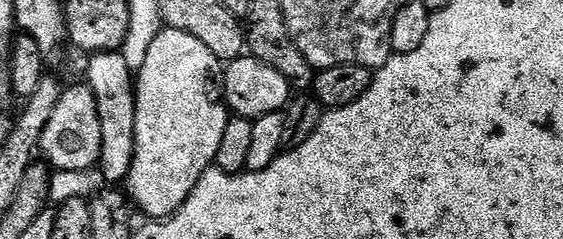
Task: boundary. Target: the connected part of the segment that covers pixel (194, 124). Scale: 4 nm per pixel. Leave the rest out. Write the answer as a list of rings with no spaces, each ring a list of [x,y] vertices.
[[[164,28],[158,33],[156,40],[152,40],[152,44],[148,48],[148,57],[144,59],[144,64],[136,72],[134,99],[136,100],[136,148],[128,179],[128,187],[130,186],[128,197],[135,207],[139,206],[147,214],[145,216],[147,219],[161,220],[176,213],[186,203],[192,188],[196,188],[200,176],[204,176],[204,172],[215,165],[214,157],[216,152],[220,152],[220,140],[224,137],[224,128],[228,121],[228,107],[224,101],[223,63],[218,62],[216,56],[212,56],[212,52],[208,52],[207,46],[200,44],[200,40],[196,40],[196,36],[188,36],[188,32]]]

